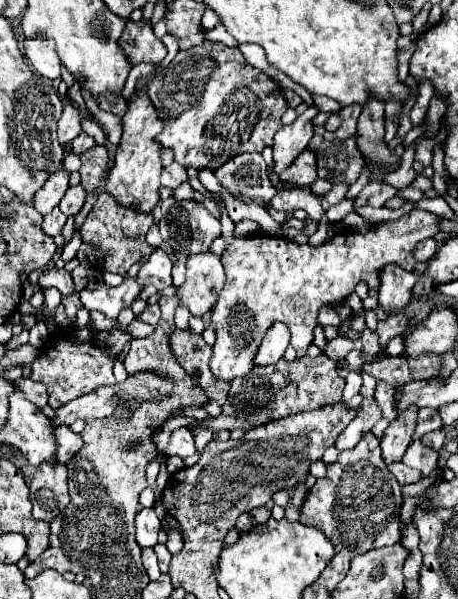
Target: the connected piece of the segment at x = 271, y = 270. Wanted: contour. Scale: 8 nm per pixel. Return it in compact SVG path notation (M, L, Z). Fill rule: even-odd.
M413 208L399 220L377 224L365 234L337 234L327 238L321 246L297 244L279 236L233 238L221 254L227 280L221 292L217 292L217 302L211 310L211 324L217 334L213 356L209 360L211 372L229 382L237 376L249 374L261 338L273 322L283 320L279 318L283 314L305 314L305 322L283 322L291 330L297 358L305 356L313 342L313 328L317 325L319 310L343 302L359 282L365 282L369 290L377 290L379 272L387 264L413 270L417 262L413 258L413 248L417 242L437 234L437 220L437 216Z

